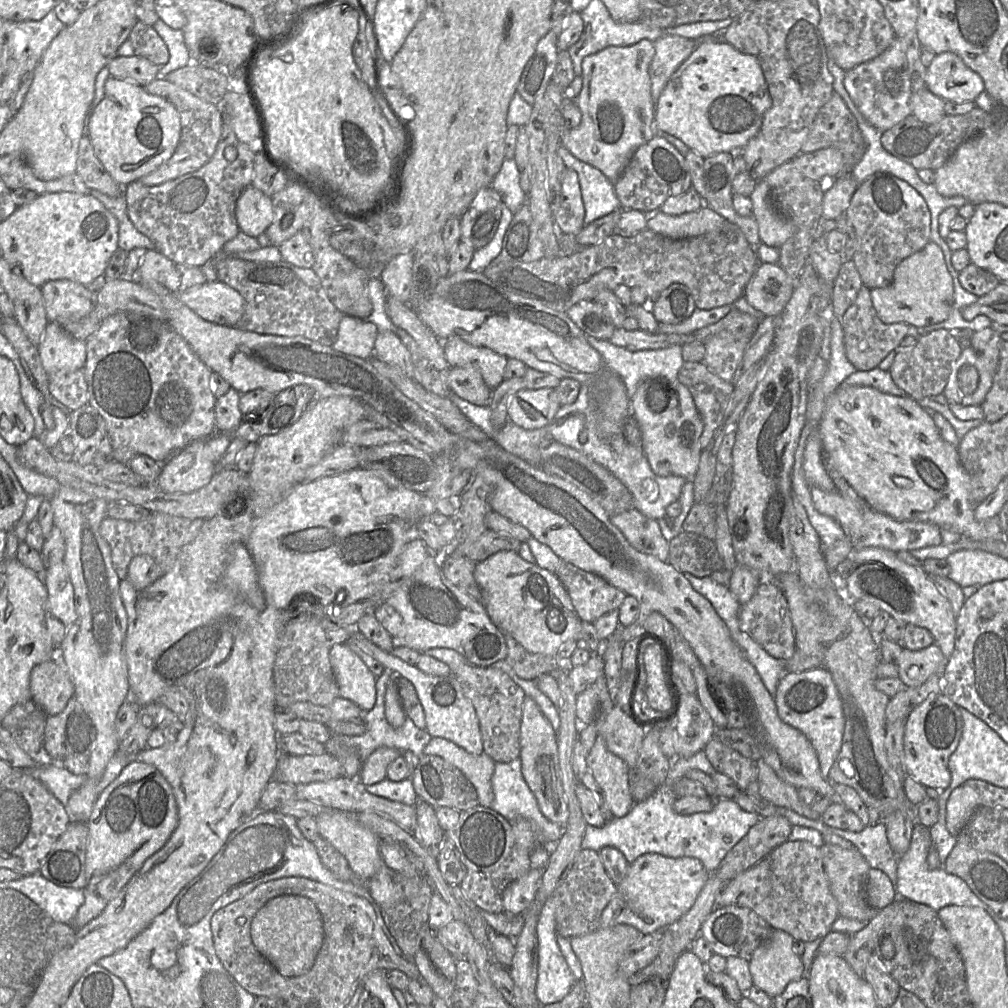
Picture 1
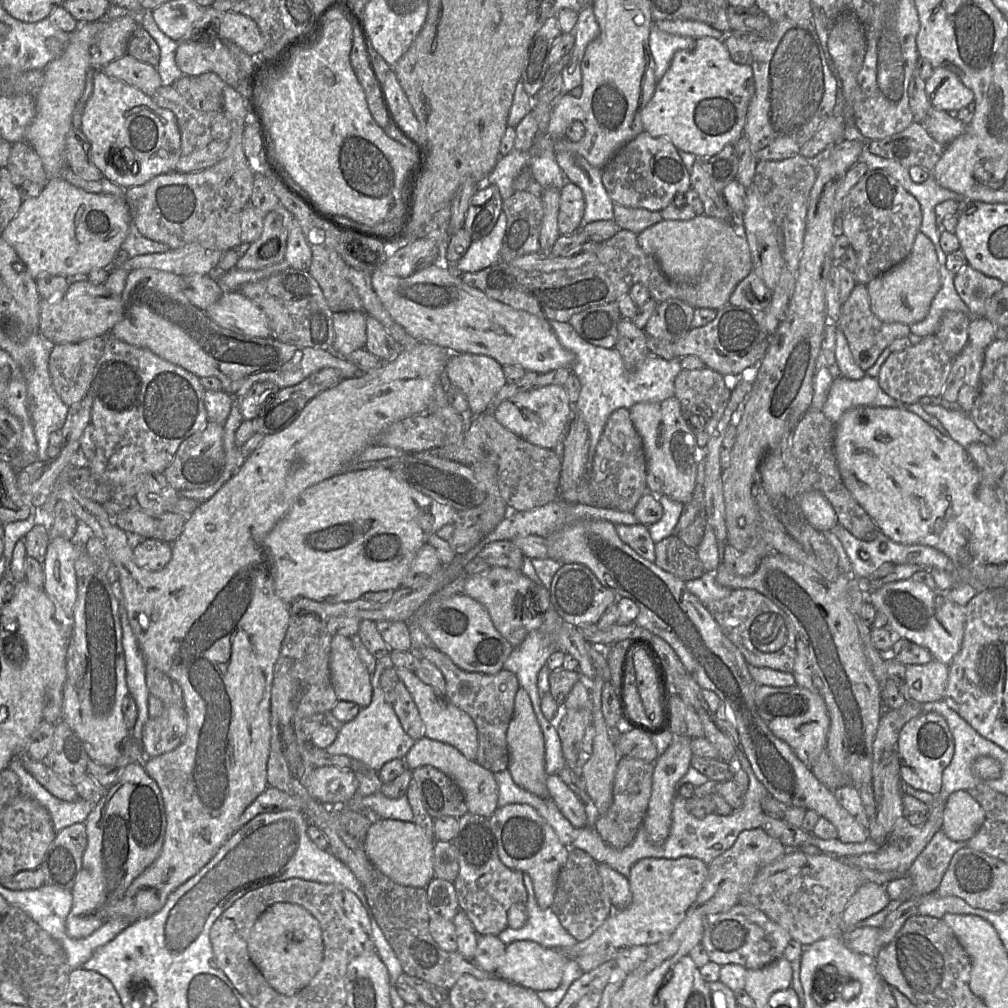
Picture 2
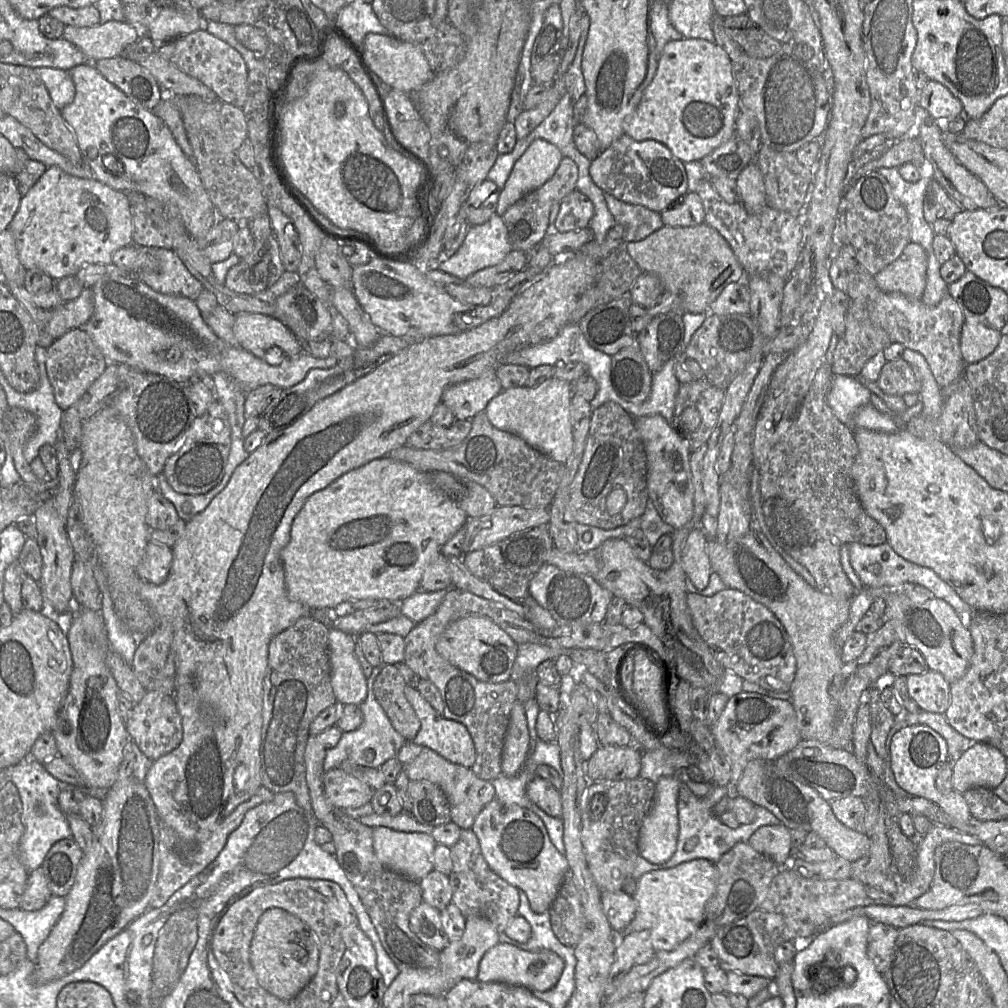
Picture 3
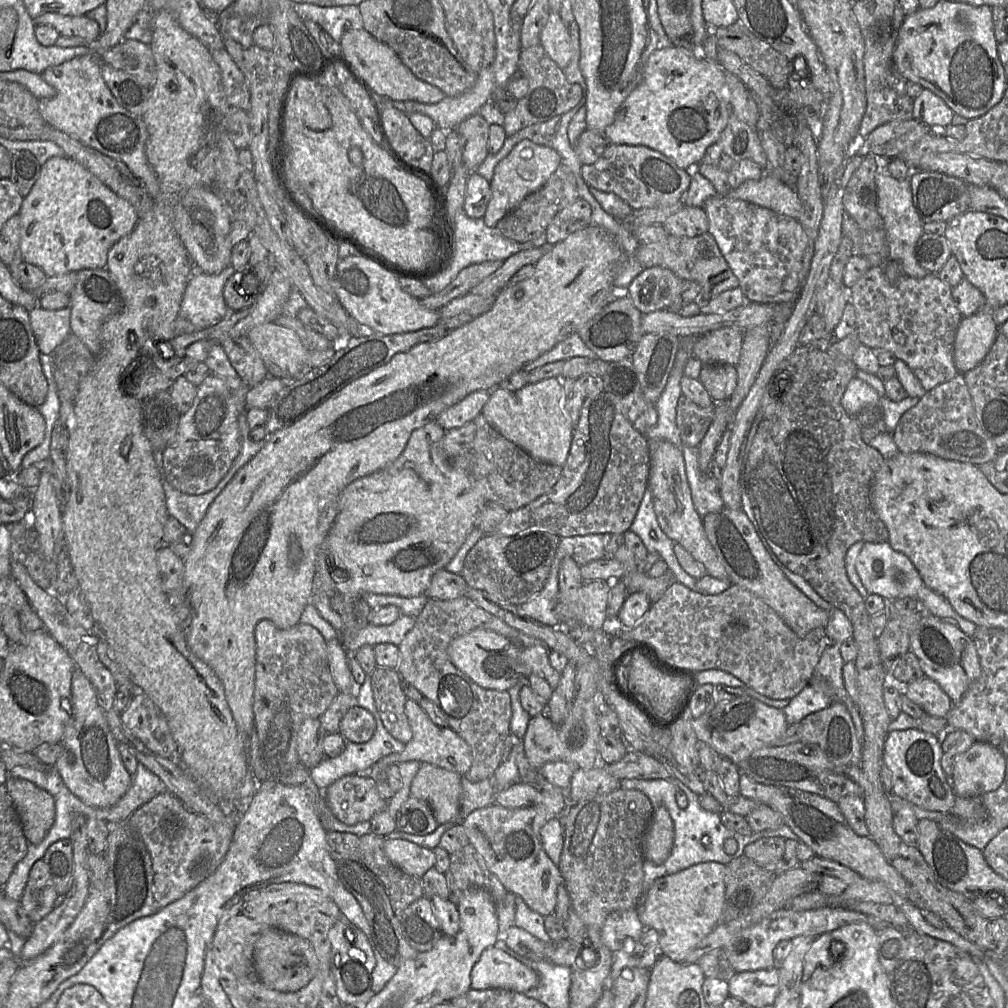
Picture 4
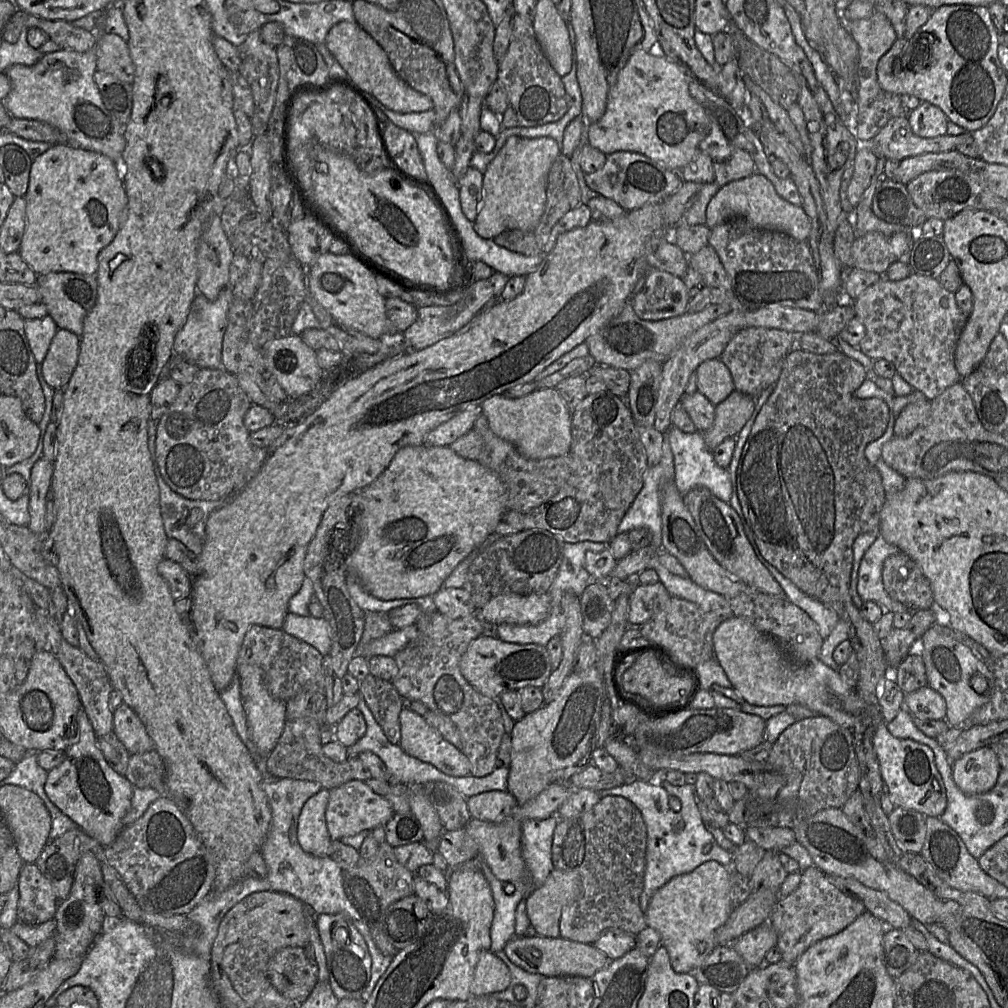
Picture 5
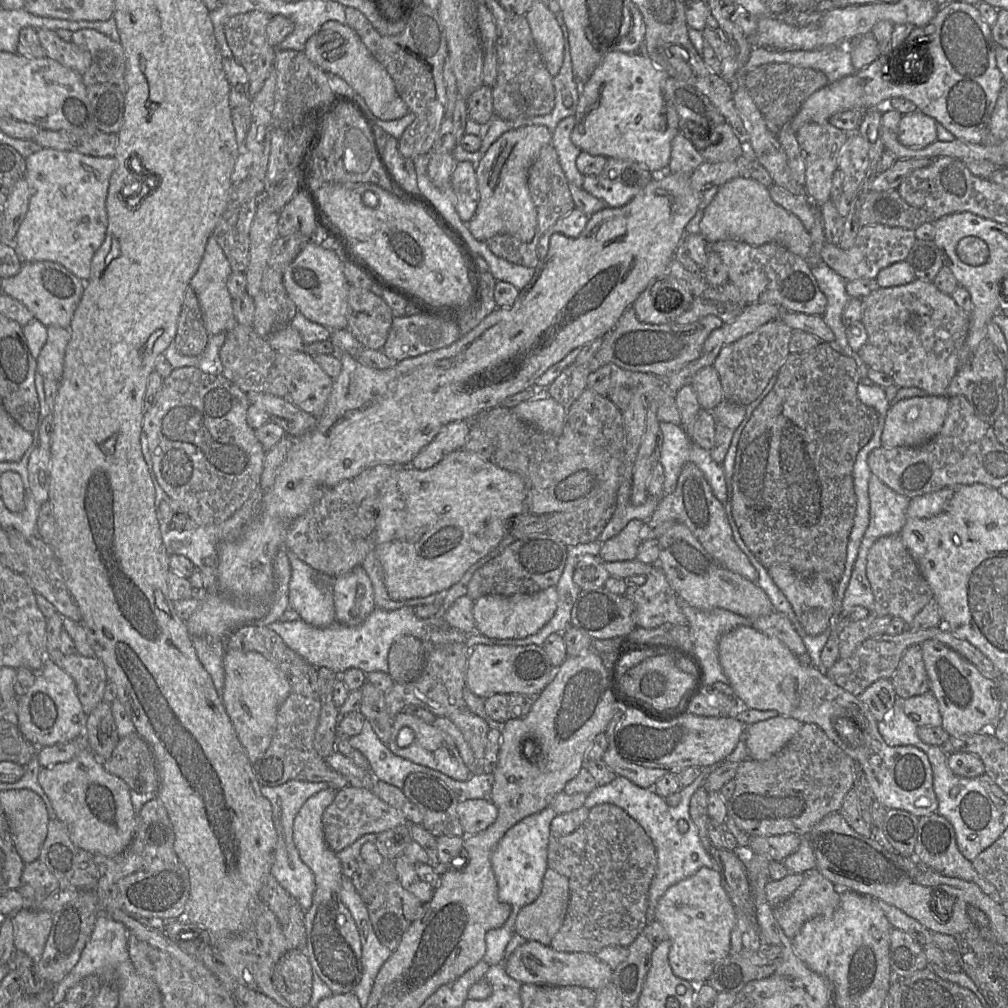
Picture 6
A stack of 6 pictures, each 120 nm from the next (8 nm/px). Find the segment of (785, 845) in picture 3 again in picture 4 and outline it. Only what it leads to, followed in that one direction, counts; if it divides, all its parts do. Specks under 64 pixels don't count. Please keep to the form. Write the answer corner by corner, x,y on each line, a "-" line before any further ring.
763,837
747,844
743,855
753,860
759,867
774,872
785,849
782,837

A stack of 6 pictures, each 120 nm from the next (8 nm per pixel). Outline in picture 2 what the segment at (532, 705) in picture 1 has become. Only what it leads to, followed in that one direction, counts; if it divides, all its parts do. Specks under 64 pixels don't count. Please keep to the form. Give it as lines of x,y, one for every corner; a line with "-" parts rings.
519,688
515,696
514,714
507,730
507,745
510,761
507,770
521,788
541,797
549,798
546,785
545,743
528,693

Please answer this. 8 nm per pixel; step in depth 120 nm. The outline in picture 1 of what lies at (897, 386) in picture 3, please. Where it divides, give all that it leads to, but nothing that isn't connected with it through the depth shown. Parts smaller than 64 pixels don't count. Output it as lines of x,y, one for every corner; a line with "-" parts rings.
940,329
922,335
914,347
896,348
896,356
888,370
894,383
901,388
906,396
920,401
943,393
952,369
960,357
963,346
955,333

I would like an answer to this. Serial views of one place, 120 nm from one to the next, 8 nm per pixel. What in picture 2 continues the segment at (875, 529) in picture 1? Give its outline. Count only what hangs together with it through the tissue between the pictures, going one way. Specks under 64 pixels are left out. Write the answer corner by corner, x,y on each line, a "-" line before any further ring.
835,525
830,531
832,531
842,542
842,545
849,557
854,574
860,578
867,578
875,573
880,566
886,562
892,562
895,565
911,564
918,565
924,569
922,570
945,570
949,573
957,571
950,559
938,551
937,549
921,545
921,544
901,544
892,541
888,536
880,532
878,537
873,541
863,541
856,538
842,525

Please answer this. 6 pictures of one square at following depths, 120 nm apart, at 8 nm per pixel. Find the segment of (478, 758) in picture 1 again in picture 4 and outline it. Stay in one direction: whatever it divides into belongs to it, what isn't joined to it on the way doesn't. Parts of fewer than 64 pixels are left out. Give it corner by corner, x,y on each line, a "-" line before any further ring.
422,763
412,780
410,796
426,801
438,824
458,822
462,775

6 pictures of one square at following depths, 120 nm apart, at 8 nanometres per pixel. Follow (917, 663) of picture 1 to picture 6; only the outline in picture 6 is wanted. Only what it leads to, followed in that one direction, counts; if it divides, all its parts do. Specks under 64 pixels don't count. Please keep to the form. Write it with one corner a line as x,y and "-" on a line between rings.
931,692
905,699
903,710
917,727
940,727
942,724
938,702

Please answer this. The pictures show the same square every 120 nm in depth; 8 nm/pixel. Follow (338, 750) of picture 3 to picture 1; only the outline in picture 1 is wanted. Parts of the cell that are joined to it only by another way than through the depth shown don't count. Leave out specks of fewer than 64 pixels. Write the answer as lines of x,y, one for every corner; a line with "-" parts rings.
384,669
383,673
376,678
376,701
373,708
369,711
362,712
362,719
365,722
366,730
362,735
346,736
340,735
342,743
348,747
354,747
362,761
365,761
379,747
395,748
402,753
411,751
416,756
421,756
425,746
432,739
432,736
426,729
419,729
413,721
407,716
404,724
401,727
391,726
385,717
385,693
389,684
390,678
394,674
389,670

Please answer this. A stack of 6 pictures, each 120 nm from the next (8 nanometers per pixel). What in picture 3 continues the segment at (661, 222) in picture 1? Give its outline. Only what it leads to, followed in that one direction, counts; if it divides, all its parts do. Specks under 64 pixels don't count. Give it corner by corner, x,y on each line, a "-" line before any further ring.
703,222
692,227
663,226
645,239
626,244
627,251
643,272
657,276
665,291
676,294
682,299
685,312
709,313
708,308
721,292
731,283
748,280
742,265
735,256
729,243
714,228

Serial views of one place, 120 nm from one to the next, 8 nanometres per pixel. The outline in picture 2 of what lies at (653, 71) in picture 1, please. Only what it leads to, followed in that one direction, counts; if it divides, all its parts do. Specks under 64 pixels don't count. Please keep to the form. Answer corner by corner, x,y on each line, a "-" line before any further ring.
652,24
649,36
649,48
655,62
654,76
656,83
667,71
673,55
679,50
692,49
695,39
687,36
670,34

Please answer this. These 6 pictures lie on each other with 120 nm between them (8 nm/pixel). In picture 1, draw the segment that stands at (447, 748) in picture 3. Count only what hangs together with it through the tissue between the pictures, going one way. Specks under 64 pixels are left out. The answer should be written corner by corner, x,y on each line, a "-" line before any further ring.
352,628
352,636
356,636
360,647
379,661
385,669
397,676
408,679
414,686
417,696
424,710
426,730
432,737
441,737
452,741
473,755
483,753
483,741
481,737
479,720
471,701
464,695
461,684
454,675
434,676
419,670
415,665
410,665
400,658
386,652
366,639
355,628

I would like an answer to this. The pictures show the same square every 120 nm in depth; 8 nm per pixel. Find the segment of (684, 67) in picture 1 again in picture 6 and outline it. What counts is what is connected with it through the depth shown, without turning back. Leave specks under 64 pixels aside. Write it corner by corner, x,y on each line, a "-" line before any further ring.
613,51
604,56
579,94
575,124
570,139
582,152
602,155
606,158
619,158
636,162
653,174
666,172
671,154
671,141
680,132
678,116
663,97
663,87
669,74
657,67
643,53

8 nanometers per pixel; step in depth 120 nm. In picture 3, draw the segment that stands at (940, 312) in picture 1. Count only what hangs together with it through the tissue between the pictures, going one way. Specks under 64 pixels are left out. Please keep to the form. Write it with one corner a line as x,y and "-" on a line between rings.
910,242
902,254
874,276
877,287
886,293
899,292
921,299
927,278
927,254
924,248

